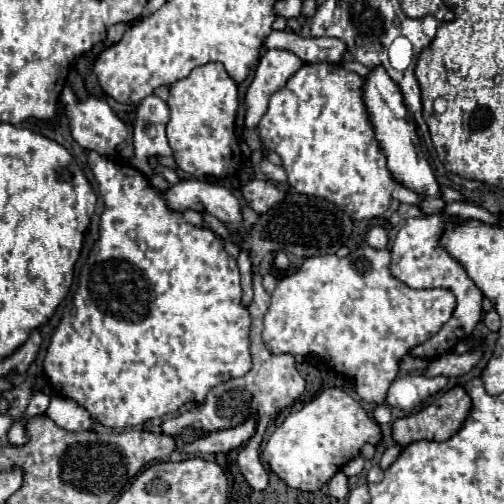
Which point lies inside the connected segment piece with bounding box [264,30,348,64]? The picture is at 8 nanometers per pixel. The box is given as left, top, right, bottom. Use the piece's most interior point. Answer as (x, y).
(309, 50)

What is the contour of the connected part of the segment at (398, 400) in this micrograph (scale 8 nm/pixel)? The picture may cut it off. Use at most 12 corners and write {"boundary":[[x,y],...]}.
{"boundary":[[400,376],[386,404],[412,412],[444,390],[446,376]]}

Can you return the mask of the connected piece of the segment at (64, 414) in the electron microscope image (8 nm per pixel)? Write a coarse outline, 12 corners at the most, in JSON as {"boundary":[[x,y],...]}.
{"boundary":[[52,396],[52,416],[72,432],[94,420],[74,400]]}

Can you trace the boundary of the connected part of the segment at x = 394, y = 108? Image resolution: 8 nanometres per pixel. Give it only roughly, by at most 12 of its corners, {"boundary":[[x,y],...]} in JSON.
{"boundary":[[382,66],[364,100],[392,176],[444,208],[434,172],[418,152],[416,124]]}

